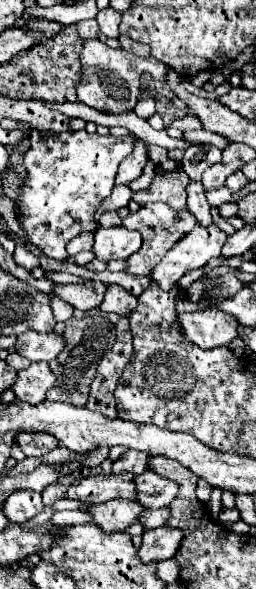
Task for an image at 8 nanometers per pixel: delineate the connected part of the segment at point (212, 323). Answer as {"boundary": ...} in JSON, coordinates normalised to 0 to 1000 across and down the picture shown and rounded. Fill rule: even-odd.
{"boundary":[[[848,523],[699,533],[699,550],[730,577],[746,577],[793,594],[895,587],[934,570],[934,547],[902,533],[855,530]]]}

